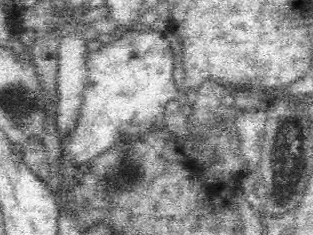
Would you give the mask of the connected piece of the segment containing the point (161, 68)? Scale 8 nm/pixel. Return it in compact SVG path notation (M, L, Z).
M147 29L138 37L121 37L90 52L88 86L76 131L68 150L79 163L109 146L115 132L131 122L151 116L163 116L164 106L177 96L173 79L173 53L161 32Z

